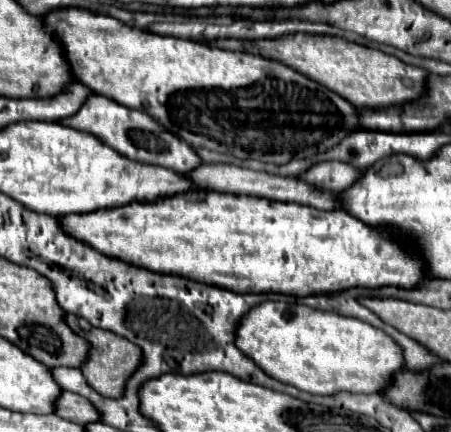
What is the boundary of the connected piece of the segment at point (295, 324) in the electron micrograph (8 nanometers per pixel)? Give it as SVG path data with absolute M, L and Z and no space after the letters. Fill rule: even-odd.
M265 301L253 307L241 321L243 323L237 329L237 347L249 355L267 375L313 395L335 395L337 391L383 393L387 383L391 383L391 375L405 367L403 349L387 333L365 321L343 317L339 313L317 311L285 301Z

